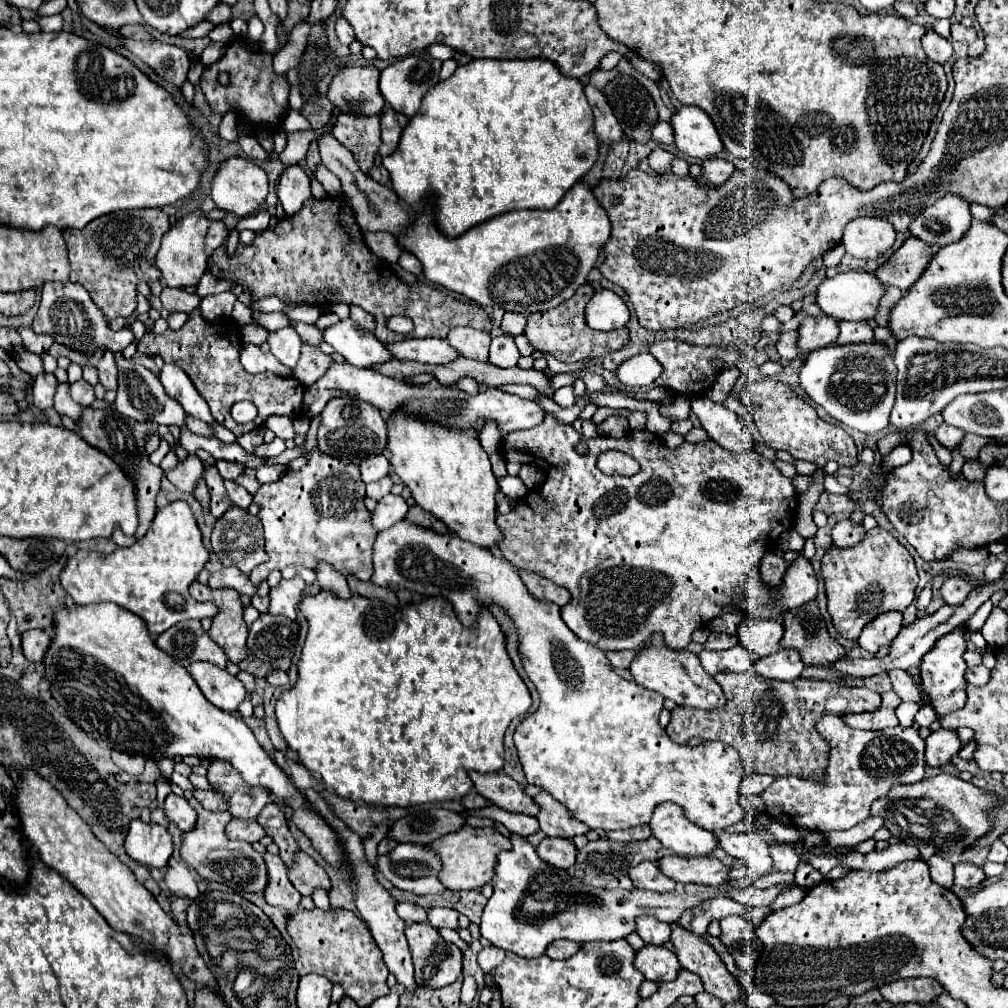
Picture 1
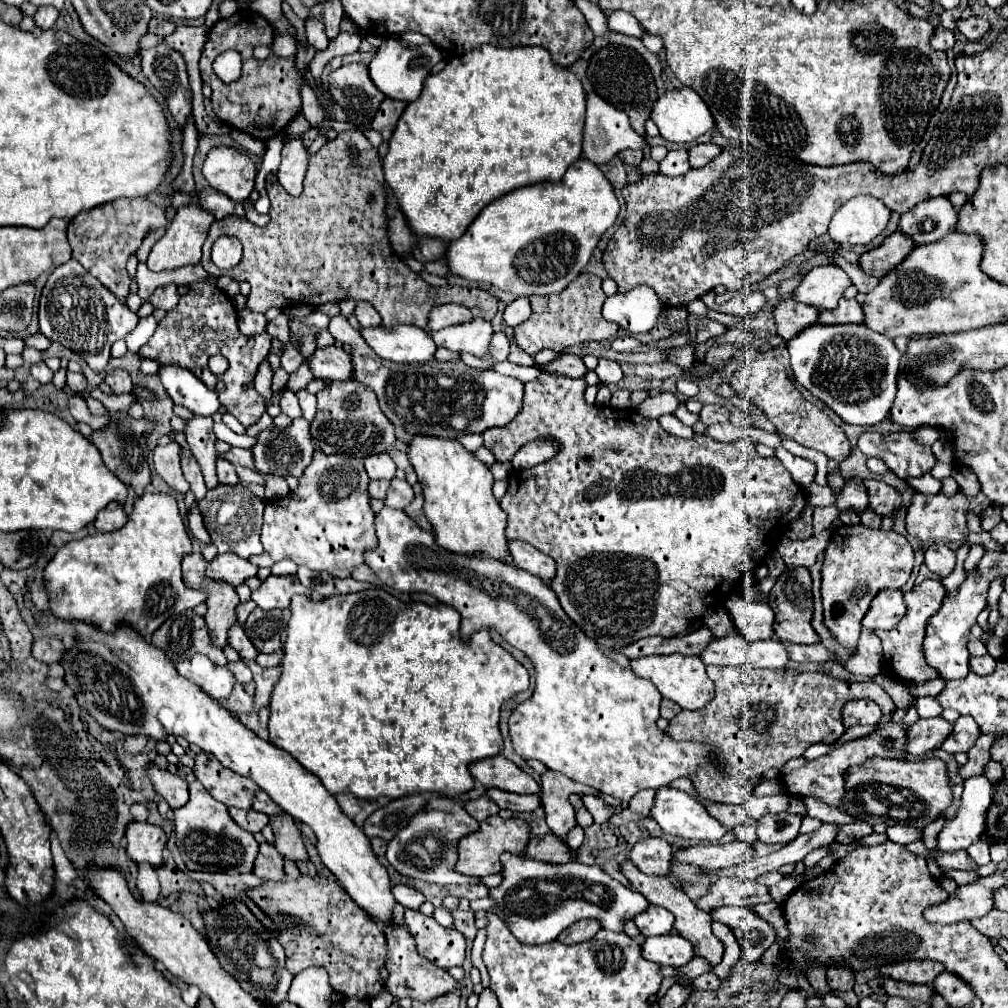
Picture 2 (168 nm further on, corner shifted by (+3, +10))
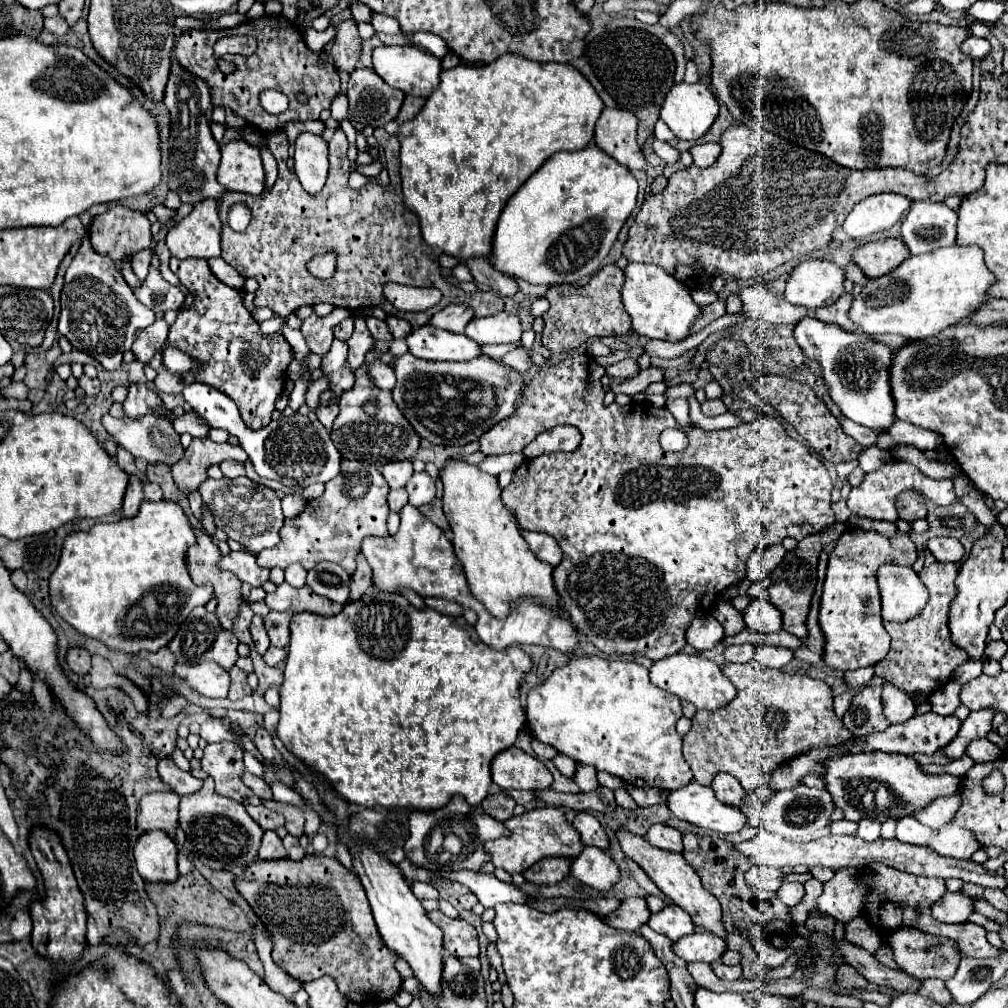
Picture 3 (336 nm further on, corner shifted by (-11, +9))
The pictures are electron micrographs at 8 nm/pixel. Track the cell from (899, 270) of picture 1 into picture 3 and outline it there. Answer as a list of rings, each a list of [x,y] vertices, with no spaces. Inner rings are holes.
[[[887,238],[883,242],[871,242],[853,252],[853,262],[869,276],[881,278],[895,270],[903,260],[907,260],[911,252],[907,250],[905,242],[897,238]]]

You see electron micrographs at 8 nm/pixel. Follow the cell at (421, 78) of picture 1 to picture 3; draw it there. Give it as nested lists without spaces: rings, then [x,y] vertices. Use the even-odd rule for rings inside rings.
[[[379,46],[373,50],[373,70],[391,86],[397,90],[403,90],[411,96],[429,98],[435,88],[439,86],[439,74],[441,74],[441,58],[433,56],[431,52],[425,52],[417,46]]]

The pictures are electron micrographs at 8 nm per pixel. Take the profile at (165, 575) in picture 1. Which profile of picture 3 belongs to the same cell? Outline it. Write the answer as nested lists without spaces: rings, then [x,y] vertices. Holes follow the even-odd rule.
[[[143,500],[135,518],[95,524],[91,532],[75,532],[65,538],[59,566],[49,580],[51,606],[77,632],[101,640],[113,650],[157,652],[171,642],[177,626],[193,608],[205,606],[213,598],[213,588],[195,586],[187,570],[187,550],[195,540],[177,502]]]

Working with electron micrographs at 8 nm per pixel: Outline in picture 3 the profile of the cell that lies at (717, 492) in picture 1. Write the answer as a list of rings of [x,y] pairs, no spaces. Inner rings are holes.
[[[579,354],[561,360],[555,366],[545,366],[541,372],[537,372],[531,382],[523,390],[521,406],[515,414],[499,422],[483,434],[479,440],[480,451],[486,455],[507,454],[521,452],[526,445],[531,443],[539,434],[557,425],[572,425],[583,434],[583,444],[575,452],[555,452],[545,454],[539,458],[533,458],[531,462],[523,462],[513,476],[513,482],[503,490],[503,504],[517,516],[517,522],[523,530],[531,532],[545,532],[557,540],[557,544],[563,550],[561,566],[553,570],[553,582],[559,594],[561,604],[565,606],[565,612],[571,616],[571,622],[579,630],[579,634],[585,634],[589,642],[593,642],[601,652],[607,654],[637,654],[647,656],[651,660],[659,660],[665,656],[671,656],[679,652],[685,646],[685,630],[693,618],[699,618],[703,610],[707,610],[713,602],[721,598],[721,594],[729,588],[739,584],[747,576],[747,560],[753,550],[759,546],[775,546],[781,544],[783,538],[790,536],[798,542],[813,532],[821,532],[829,528],[835,522],[833,510],[831,510],[831,478],[827,474],[827,468],[823,462],[819,462],[815,456],[807,452],[805,446],[801,446],[797,440],[789,438],[783,430],[783,426],[777,420],[757,420],[751,424],[741,424],[737,428],[729,430],[715,430],[707,432],[703,428],[681,428],[689,444],[683,452],[669,454],[659,446],[659,436],[667,428],[677,428],[677,422],[673,420],[671,412],[667,408],[655,408],[649,402],[633,402],[629,406],[617,406],[617,404],[603,404],[603,378],[605,370],[599,366],[591,356]]]

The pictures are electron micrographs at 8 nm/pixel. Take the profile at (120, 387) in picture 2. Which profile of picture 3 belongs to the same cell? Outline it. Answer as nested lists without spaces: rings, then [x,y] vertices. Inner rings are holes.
[[[139,382],[129,384],[129,394],[123,402],[123,410],[127,416],[141,418],[145,414],[151,414],[151,410],[159,406],[163,406],[161,398],[157,396],[155,390],[147,388],[147,384],[139,384]]]

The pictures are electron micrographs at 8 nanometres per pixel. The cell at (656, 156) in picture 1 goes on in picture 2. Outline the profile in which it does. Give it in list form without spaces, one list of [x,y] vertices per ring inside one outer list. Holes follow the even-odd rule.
[[[595,93],[587,95],[587,121],[583,129],[583,157],[587,157],[595,165],[609,163],[619,151],[623,149],[643,149],[645,139],[635,133],[635,129],[629,123],[629,117],[597,97]]]

